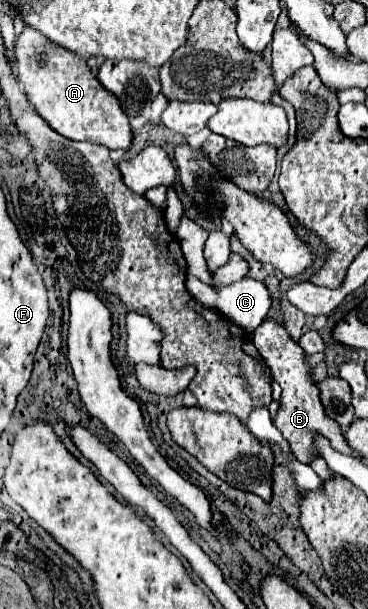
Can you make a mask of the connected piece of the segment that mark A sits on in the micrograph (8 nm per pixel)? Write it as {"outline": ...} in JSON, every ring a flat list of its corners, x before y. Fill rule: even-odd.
{"outline":[[25,27,17,47,17,79,35,113,57,133,71,141,89,141,107,149,131,147,131,125,115,95,99,85,87,61,55,43,33,27]]}

